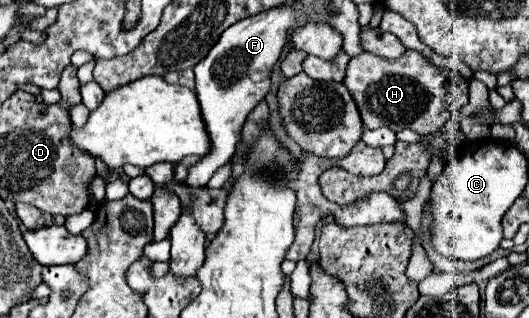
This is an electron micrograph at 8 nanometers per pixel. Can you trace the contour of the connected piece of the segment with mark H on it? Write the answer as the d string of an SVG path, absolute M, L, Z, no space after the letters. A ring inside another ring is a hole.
M415 50L405 52L399 60L379 58L369 52L367 56L357 56L351 60L343 84L353 96L365 128L387 126L393 128L393 132L409 128L423 136L435 134L445 126L453 112L459 116L461 108L469 102L467 78L451 70L433 68L433 64Z

